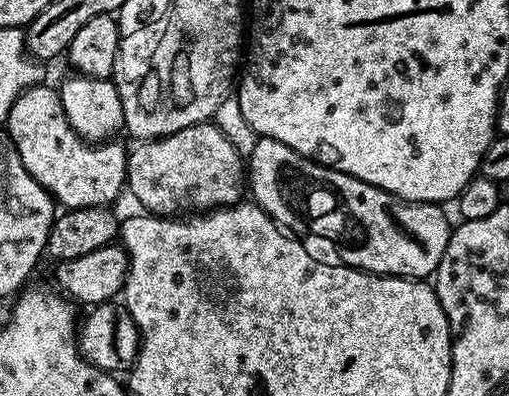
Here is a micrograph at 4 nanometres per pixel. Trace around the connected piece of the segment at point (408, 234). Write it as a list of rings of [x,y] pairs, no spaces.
[[[258,137],[255,150],[247,157],[247,186],[250,191],[253,189],[252,201],[279,229],[279,236],[286,241],[295,240],[303,244],[312,259],[326,257],[327,242],[330,242],[341,257],[338,259],[356,270],[367,270],[370,274],[384,274],[391,278],[425,280],[436,275],[439,260],[443,260],[443,252],[447,252],[451,221],[438,203],[405,202],[383,188],[375,188],[355,176],[305,158],[274,138]]]

